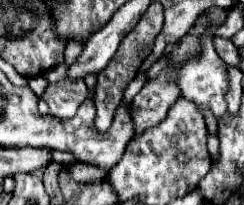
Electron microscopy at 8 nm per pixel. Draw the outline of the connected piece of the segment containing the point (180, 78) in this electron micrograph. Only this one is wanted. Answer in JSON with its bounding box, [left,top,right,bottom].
[174,23,228,117]

